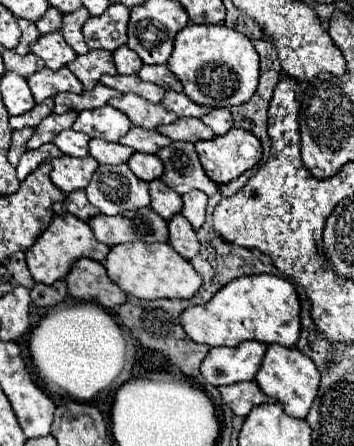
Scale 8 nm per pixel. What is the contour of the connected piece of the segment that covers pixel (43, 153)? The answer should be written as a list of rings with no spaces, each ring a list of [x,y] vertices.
[[[44,144],[36,150],[26,150],[16,166],[16,172],[18,172],[18,180],[24,180],[30,172],[34,172],[42,162],[50,160],[50,158],[56,158],[56,156],[62,156],[62,152],[56,148],[56,144]]]

